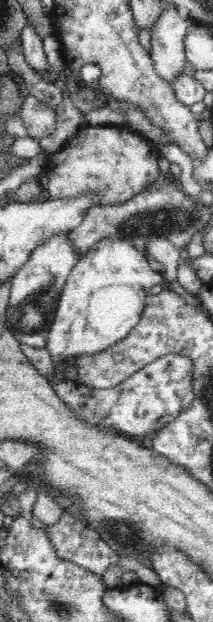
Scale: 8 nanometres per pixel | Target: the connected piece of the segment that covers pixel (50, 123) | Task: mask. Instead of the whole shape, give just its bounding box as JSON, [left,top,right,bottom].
[20,96,56,141]

